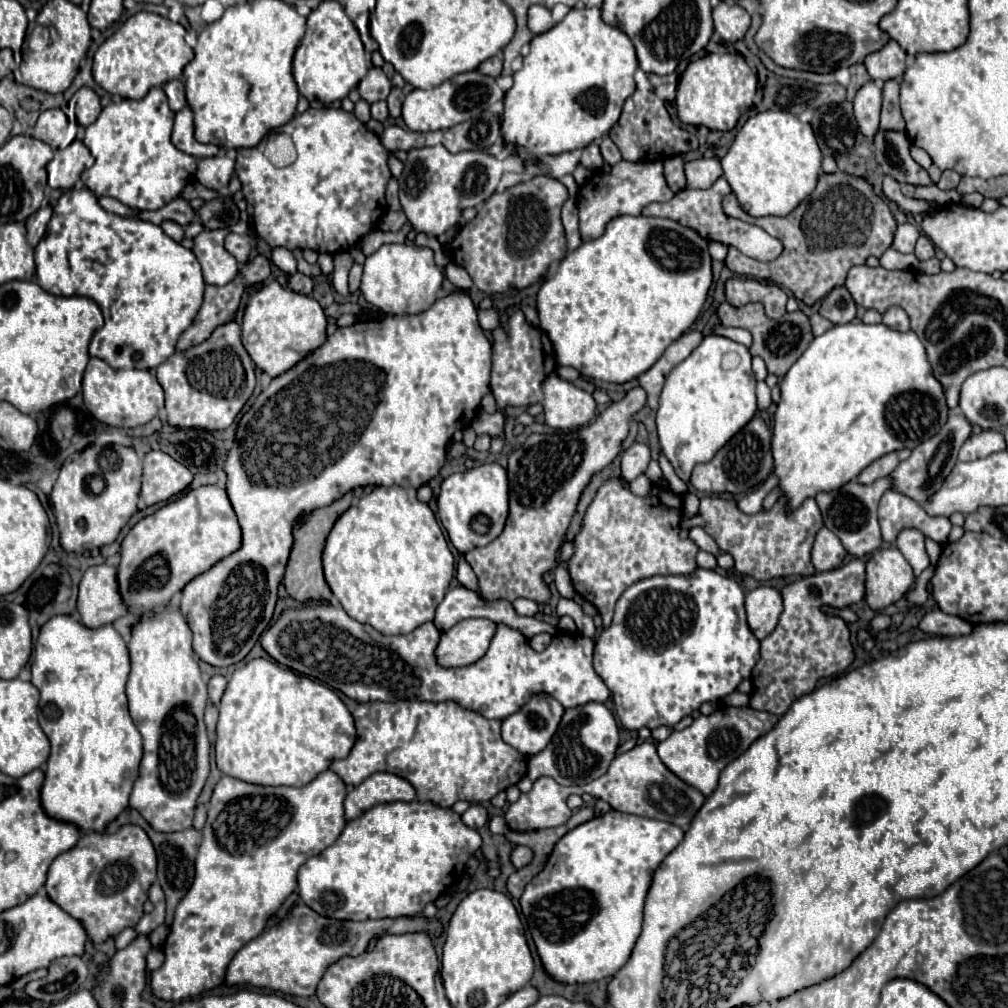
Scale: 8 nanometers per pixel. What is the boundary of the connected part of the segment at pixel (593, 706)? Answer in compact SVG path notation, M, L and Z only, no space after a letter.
M588 702L578 708L564 712L562 722L552 738L552 742L540 752L528 758L528 778L538 780L540 776L550 776L562 786L588 784L608 772L610 762L620 746L620 734L614 714L598 702Z

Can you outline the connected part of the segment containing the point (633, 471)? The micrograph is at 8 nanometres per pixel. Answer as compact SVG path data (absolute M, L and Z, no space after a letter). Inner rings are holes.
M634 442L624 454L622 454L622 476L630 482L634 480L638 474L642 474L646 470L650 462L650 448L646 444Z

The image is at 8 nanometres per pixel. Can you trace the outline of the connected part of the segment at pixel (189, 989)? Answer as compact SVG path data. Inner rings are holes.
M332 770L322 772L316 780L302 788L292 786L258 786L232 776L222 776L208 804L206 826L202 828L202 844L196 856L196 876L188 894L176 906L174 922L164 944L166 960L152 972L152 992L162 1000L180 1002L212 990L224 982L226 966L234 954L256 938L266 920L296 890L298 868L324 848L336 842L346 826L344 818L346 784Z

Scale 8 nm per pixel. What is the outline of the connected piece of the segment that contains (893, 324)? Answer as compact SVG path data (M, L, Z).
M888 308L882 314L882 322L894 330L900 330L900 332L910 330L910 318L906 316L906 312L902 308Z

